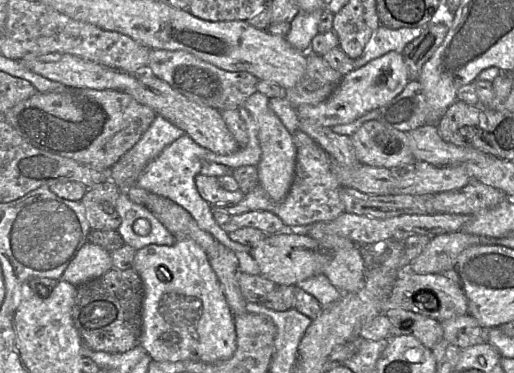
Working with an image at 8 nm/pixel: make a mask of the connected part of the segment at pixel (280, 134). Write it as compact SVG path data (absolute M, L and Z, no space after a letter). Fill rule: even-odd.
M255 92L243 106L251 114L258 127L258 139L261 147L261 160L257 166L259 184L273 202L280 203L286 198L295 175L297 151L292 134L271 110L269 98L264 94Z

